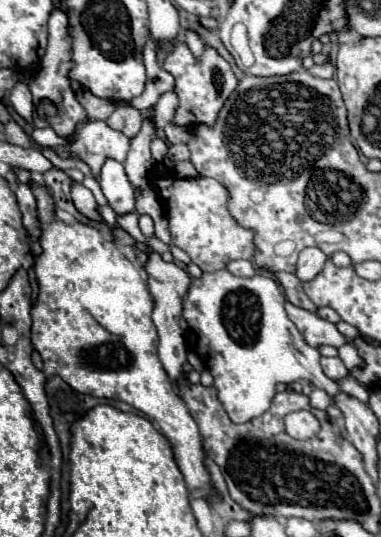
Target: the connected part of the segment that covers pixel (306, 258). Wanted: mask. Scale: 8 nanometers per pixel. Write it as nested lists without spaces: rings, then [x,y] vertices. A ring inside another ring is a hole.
[[[306,247],[306,249],[302,249],[300,257],[298,257],[298,265],[296,265],[296,277],[300,281],[314,279],[322,271],[326,259],[328,257],[318,247]]]

